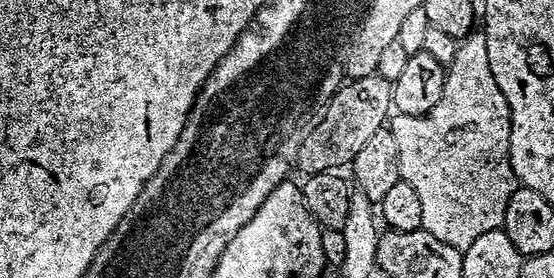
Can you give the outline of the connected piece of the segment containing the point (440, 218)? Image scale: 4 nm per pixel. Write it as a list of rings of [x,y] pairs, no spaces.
[[[475,30],[457,45],[455,57],[446,68],[444,94],[440,94],[440,102],[436,102],[428,114],[394,114],[388,127],[396,138],[401,179],[406,180],[420,197],[422,228],[426,232],[465,251],[476,242],[476,238],[480,238],[480,234],[501,228],[504,210],[508,210],[508,198],[512,198],[516,181],[510,165],[510,111],[504,94],[500,94],[500,86],[496,86],[496,78],[492,78],[492,66],[488,66],[485,31]]]

